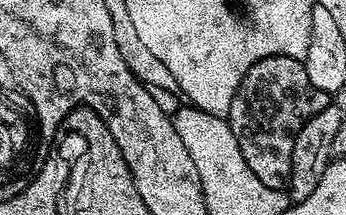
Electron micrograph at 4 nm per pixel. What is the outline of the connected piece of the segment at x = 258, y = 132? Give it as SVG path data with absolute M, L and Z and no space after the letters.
M266 57L241 79L237 95L229 107L225 120L231 125L233 135L237 135L237 147L245 155L253 175L265 183L265 187L287 189L287 180L293 167L293 143L297 135L313 115L325 111L329 104L329 94L318 90L309 79L304 62L298 57Z

